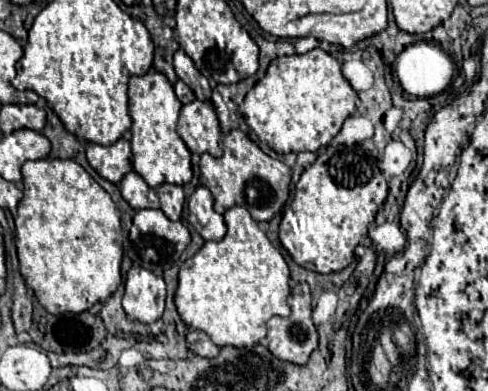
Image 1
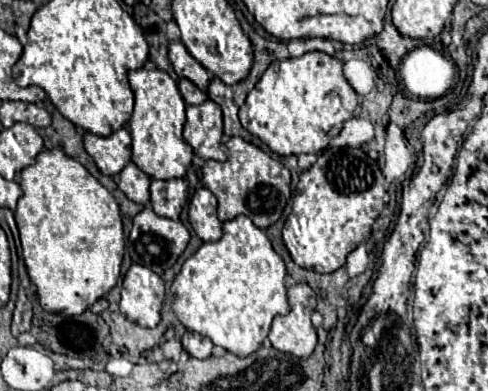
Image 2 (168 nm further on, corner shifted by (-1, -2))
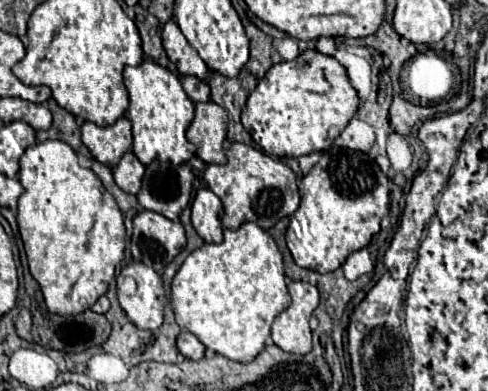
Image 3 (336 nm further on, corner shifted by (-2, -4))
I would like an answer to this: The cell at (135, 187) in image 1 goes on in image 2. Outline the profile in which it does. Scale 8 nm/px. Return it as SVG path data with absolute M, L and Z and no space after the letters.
M129 162L117 176L115 182L119 186L119 190L133 202L137 204L149 204L151 194L149 194L149 184L151 178L145 176L145 172L141 172L133 162Z

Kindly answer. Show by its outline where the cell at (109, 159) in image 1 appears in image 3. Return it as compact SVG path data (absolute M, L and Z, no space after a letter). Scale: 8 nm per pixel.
M126 116L118 118L110 126L98 126L84 122L82 142L94 154L94 158L106 166L116 166L124 152L132 148L132 126Z

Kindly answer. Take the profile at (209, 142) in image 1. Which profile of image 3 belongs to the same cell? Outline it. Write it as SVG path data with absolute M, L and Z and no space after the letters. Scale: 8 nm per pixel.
M216 102L196 104L196 116L186 132L186 138L198 148L196 156L206 164L224 164L224 140L226 140L228 114Z

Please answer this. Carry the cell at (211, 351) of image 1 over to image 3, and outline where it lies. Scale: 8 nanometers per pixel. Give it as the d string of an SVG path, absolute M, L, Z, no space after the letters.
M180 332L178 338L176 338L176 346L178 350L182 352L184 358L190 358L190 360L200 360L204 356L204 344L190 332Z

